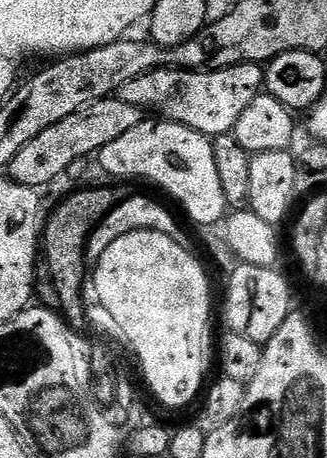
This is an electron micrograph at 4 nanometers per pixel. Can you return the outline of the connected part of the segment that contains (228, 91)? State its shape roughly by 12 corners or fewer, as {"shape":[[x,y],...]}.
{"shape":[[261,68],[156,70],[118,99],[202,136],[232,131]]}

